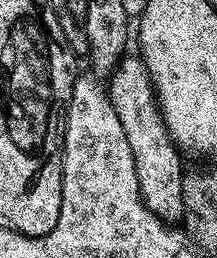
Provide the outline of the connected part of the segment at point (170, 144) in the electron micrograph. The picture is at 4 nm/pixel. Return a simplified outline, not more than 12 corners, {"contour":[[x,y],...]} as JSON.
{"contour":[[121,59],[106,95],[130,143],[140,199],[173,224],[186,171],[148,70]]}

